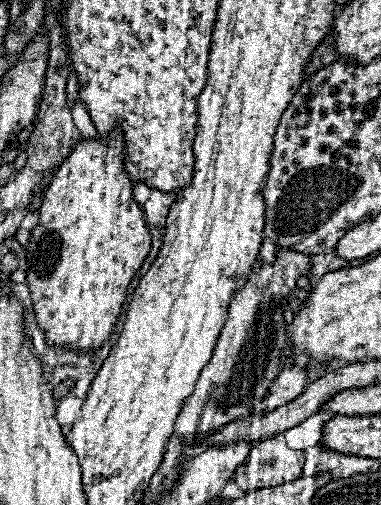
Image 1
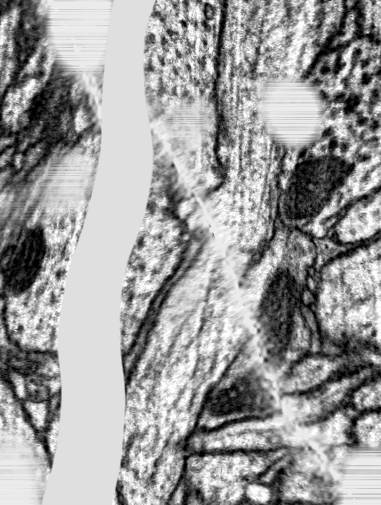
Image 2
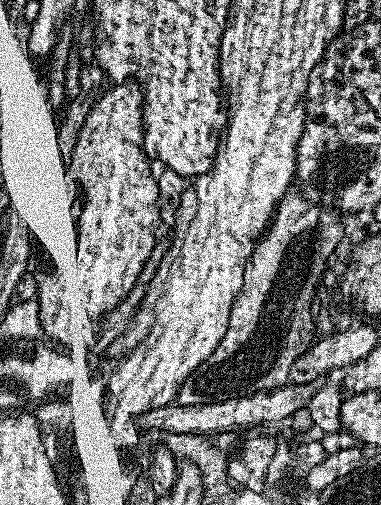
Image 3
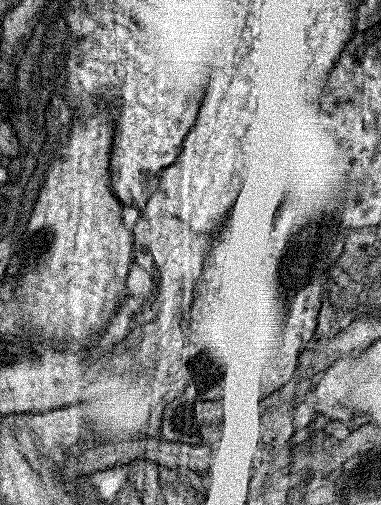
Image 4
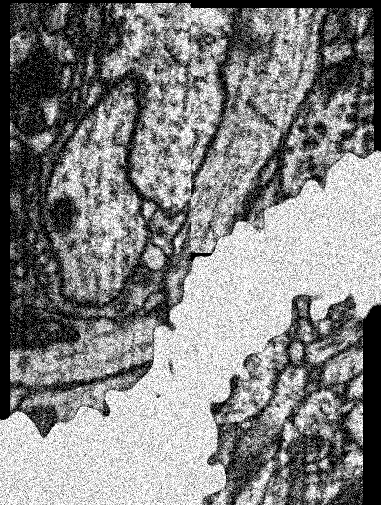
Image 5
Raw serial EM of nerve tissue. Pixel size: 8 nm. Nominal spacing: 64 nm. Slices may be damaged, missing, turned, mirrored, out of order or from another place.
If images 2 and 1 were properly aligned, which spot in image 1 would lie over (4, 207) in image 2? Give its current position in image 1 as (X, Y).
(13, 201)

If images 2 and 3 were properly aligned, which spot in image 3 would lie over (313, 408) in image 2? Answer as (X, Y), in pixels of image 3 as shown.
(304, 397)

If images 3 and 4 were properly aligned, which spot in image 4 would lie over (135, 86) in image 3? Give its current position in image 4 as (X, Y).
(105, 127)

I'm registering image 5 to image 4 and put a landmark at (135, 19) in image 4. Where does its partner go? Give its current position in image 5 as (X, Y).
(169, 47)

